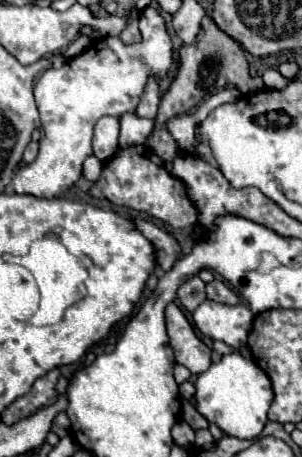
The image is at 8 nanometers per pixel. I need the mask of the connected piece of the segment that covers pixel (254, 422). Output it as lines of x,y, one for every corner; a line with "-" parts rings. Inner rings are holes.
241,352
225,354
209,370
201,372
195,382
195,408
211,424
217,424
225,434
241,440
253,440
261,434
267,422
267,410
273,400
269,376

